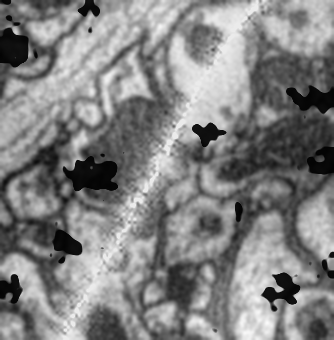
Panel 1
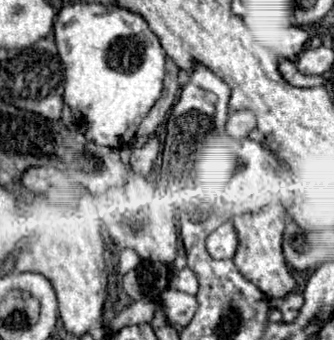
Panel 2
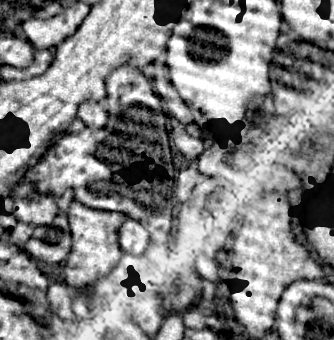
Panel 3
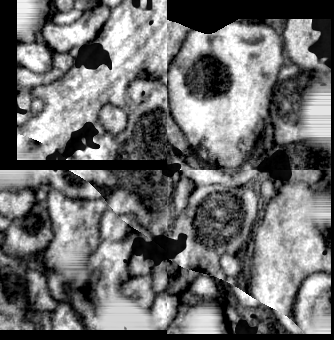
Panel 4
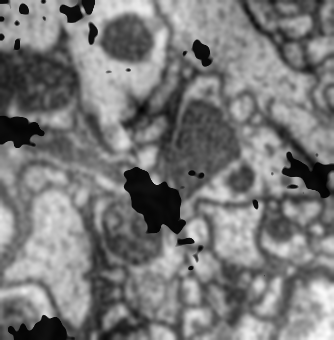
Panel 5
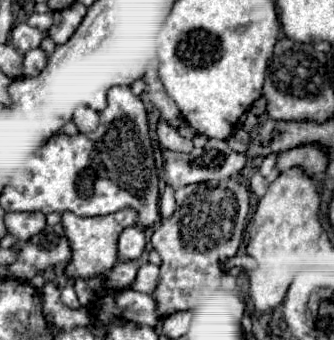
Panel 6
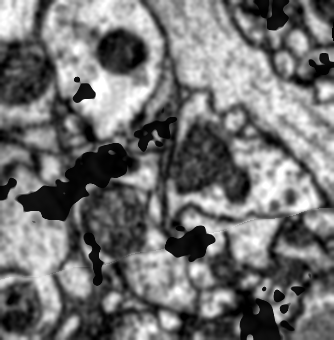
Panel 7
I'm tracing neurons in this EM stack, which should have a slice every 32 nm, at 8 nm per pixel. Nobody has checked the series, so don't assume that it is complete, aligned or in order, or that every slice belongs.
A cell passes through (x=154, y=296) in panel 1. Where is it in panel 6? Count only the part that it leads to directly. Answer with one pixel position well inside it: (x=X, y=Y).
(x=147, y=275)

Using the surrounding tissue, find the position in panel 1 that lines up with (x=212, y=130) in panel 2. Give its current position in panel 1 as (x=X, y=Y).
(x=117, y=119)

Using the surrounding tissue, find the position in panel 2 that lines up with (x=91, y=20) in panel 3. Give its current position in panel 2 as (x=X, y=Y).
(x=241, y=29)

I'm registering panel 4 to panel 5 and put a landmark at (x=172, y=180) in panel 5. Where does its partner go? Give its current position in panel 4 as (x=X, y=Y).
(x=165, y=190)

